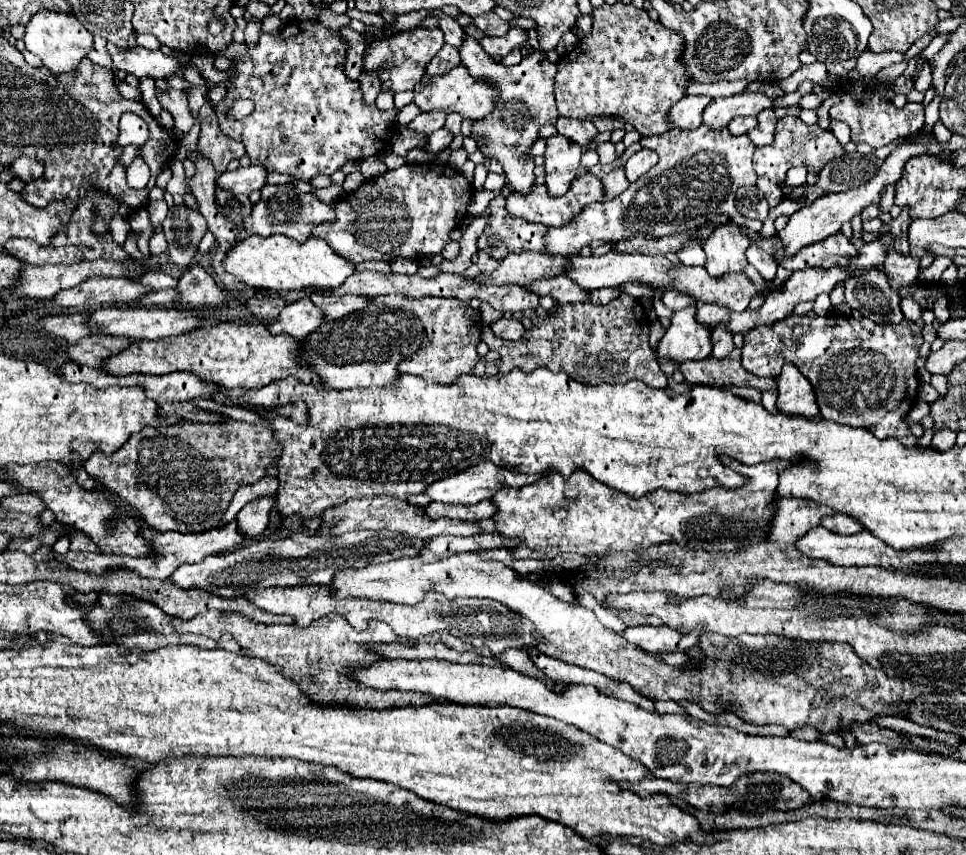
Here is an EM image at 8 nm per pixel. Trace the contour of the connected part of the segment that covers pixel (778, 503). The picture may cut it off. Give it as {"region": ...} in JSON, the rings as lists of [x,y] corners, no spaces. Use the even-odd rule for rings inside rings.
{"region":[[[774,499],[774,517],[770,523],[770,543],[796,543],[810,527],[820,525],[824,515],[834,515],[830,507],[818,505],[808,499]]]}

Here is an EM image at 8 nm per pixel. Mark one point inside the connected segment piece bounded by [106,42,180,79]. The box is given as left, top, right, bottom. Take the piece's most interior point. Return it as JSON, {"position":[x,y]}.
{"position":[139,61]}

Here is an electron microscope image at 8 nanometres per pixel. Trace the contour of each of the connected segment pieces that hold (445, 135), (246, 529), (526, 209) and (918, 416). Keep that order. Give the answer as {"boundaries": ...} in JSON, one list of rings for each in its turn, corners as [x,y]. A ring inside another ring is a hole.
{"boundaries":[[[[438,129],[438,131],[434,131],[434,133],[426,139],[426,151],[428,151],[428,153],[440,153],[444,147],[450,145],[452,137],[454,137],[454,135],[448,133],[446,129]]],[[[258,497],[258,499],[246,503],[236,517],[238,533],[246,539],[260,535],[268,525],[268,515],[270,515],[272,505],[274,505],[272,497]]],[[[586,173],[582,175],[580,179],[574,179],[570,189],[566,191],[564,197],[548,197],[546,193],[546,185],[536,185],[534,191],[522,195],[520,191],[512,191],[508,197],[506,197],[506,209],[510,215],[514,217],[520,217],[520,219],[526,219],[530,223],[542,223],[546,227],[558,227],[558,225],[566,225],[576,213],[580,213],[586,205],[594,203],[594,201],[600,201],[602,199],[602,183],[598,177]]],[[[918,401],[911,409],[908,414],[909,418],[915,423],[919,423],[925,416],[930,413],[930,404]]]]}

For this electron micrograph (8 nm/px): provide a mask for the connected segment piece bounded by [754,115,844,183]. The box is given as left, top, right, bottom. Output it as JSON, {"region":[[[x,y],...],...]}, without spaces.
{"region":[[[782,117],[776,125],[776,135],[770,145],[758,147],[754,151],[754,171],[762,177],[768,177],[774,183],[782,183],[786,177],[786,171],[792,167],[806,167],[808,173],[820,173],[820,169],[834,157],[842,157],[844,147],[838,143],[838,139],[832,135],[830,129],[822,129],[818,125],[806,125],[798,117]]]}

